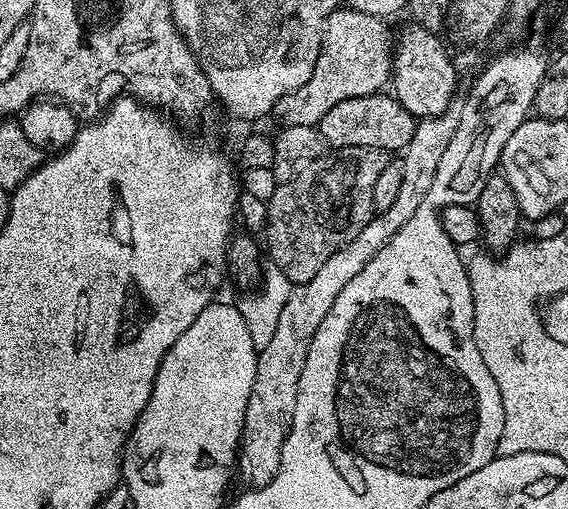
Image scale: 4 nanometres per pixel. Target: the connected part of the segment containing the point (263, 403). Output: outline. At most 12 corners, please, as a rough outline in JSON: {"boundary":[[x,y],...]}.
{"boundary":[[461,110],[415,122],[396,202],[285,302],[258,352],[240,461],[268,485],[340,291],[431,198]]}

